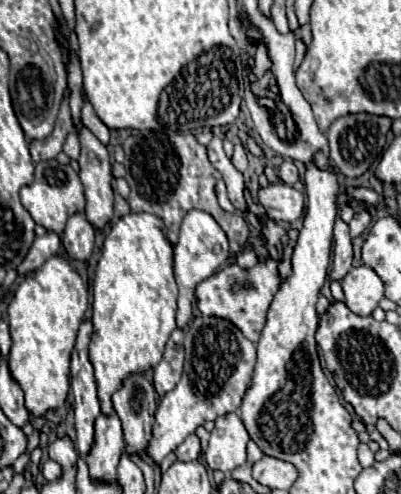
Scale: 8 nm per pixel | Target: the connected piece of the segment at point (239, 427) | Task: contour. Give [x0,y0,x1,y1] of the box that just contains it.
[204,414,250,472]

